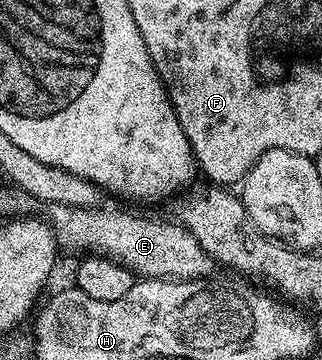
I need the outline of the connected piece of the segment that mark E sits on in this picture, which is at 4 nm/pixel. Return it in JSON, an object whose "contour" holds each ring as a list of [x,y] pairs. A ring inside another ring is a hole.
{"contour":[[[65,205],[50,206],[48,208],[49,215],[47,214],[48,222],[51,224],[53,229],[53,235],[57,238],[58,248],[64,249],[65,247],[69,251],[85,251],[81,253],[88,253],[93,257],[104,257],[106,259],[113,260],[114,263],[120,265],[122,268],[125,267],[129,271],[134,271],[134,276],[144,277],[146,279],[204,279],[212,276],[215,270],[215,264],[209,254],[207,254],[202,247],[199,245],[199,241],[195,241],[195,237],[190,231],[185,230],[184,227],[176,225],[174,222],[170,223],[159,223],[155,219],[143,219],[139,215],[131,215],[123,211],[101,211],[100,206],[96,207],[69,207]]]}

